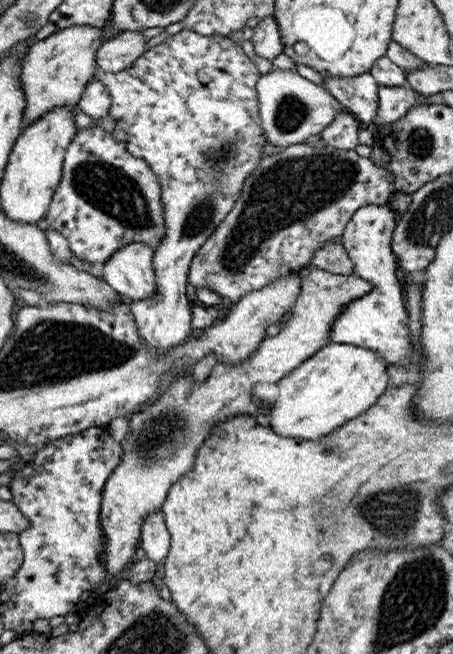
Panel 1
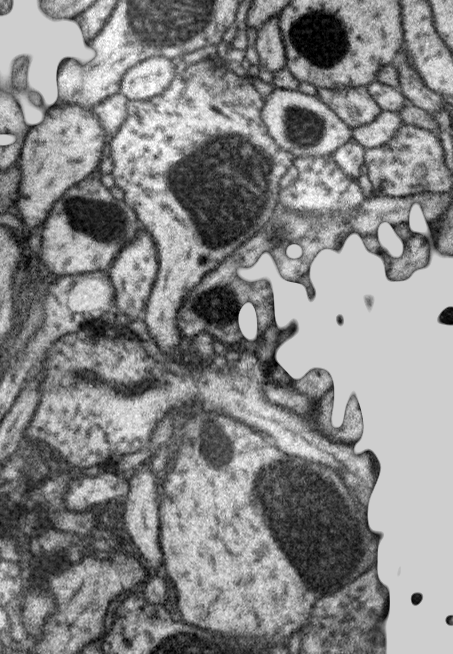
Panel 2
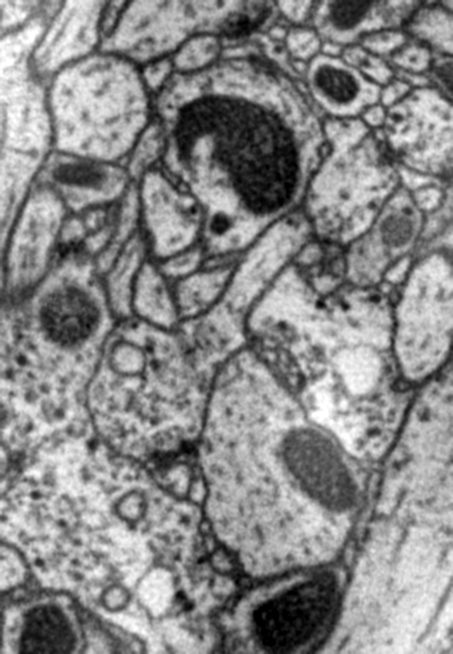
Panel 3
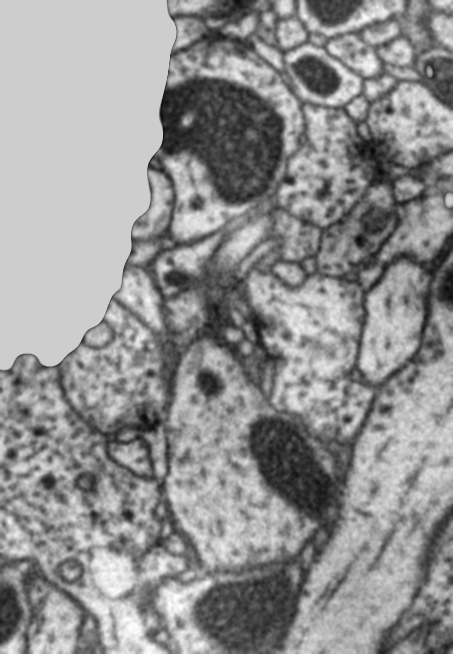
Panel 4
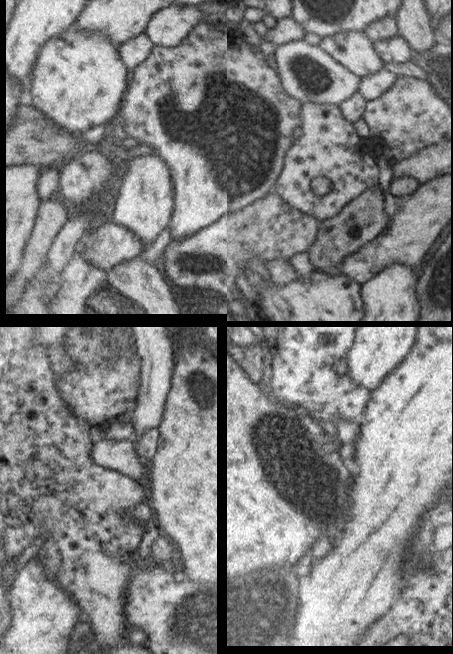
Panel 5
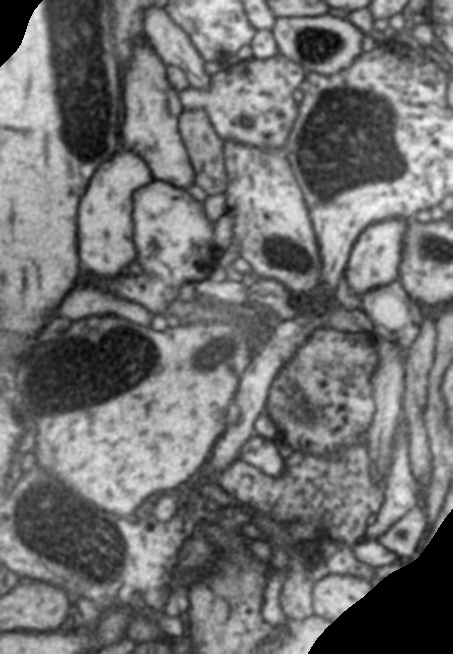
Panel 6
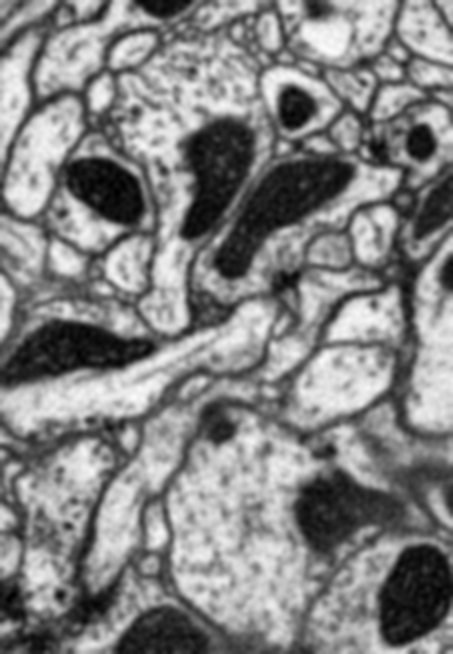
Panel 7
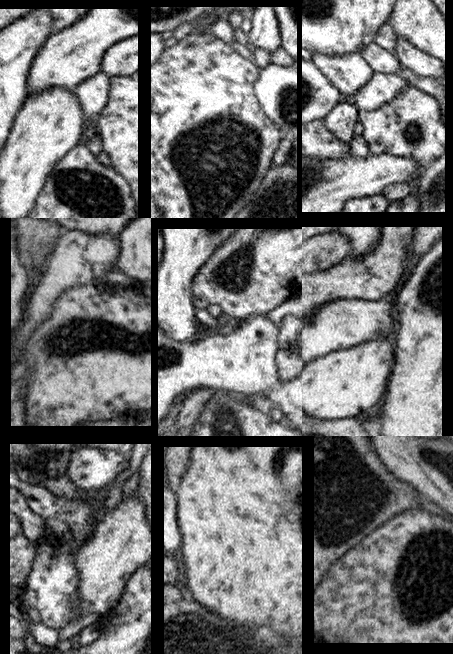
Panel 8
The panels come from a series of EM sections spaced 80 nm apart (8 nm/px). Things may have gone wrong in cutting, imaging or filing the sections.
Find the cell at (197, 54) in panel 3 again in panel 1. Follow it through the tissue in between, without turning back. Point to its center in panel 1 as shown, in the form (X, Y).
(120, 52)

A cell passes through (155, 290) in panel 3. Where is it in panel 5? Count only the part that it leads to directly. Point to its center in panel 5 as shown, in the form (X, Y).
(138, 280)

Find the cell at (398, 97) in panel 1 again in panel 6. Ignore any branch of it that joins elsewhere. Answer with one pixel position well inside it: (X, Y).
(257, 11)

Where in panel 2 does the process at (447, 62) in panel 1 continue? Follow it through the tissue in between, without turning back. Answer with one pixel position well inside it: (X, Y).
(435, 65)

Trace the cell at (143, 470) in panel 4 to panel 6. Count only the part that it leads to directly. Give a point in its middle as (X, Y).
(264, 455)

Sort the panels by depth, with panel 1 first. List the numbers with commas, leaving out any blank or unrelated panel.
1, 7, 8, 2, 6, 5, 4, 3

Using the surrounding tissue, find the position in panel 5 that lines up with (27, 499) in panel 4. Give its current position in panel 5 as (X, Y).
(17, 499)

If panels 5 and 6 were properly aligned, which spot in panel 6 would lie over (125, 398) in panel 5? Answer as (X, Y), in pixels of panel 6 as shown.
(278, 399)

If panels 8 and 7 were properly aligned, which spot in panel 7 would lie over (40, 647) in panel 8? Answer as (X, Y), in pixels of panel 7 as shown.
(31, 639)

